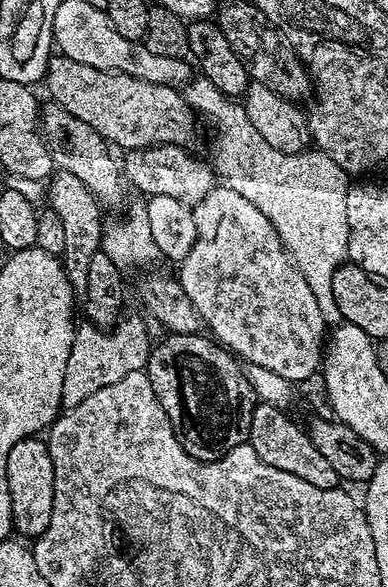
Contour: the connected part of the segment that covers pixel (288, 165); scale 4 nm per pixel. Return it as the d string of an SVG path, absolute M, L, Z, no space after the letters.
M202 77L192 78L187 89L185 98L191 110L202 118L204 115L205 118L211 119L212 125L215 126L215 148L211 151L209 163L216 176L226 186L241 193L245 201L257 205L257 209L261 209L265 217L269 217L273 229L278 233L283 247L291 257L291 262L295 264L301 277L305 277L309 289L313 289L313 297L317 297L317 305L321 305L324 324L338 324L339 310L337 301L333 301L333 273L337 273L337 269L348 262L349 220L346 217L346 195L349 176L347 172L341 169L341 165L337 165L337 161L333 161L325 152L318 149L311 149L298 155L286 155L275 151L273 145L269 145L269 141L265 141L265 137L261 137L261 133L253 129L242 102L232 101L218 91L209 80Z

